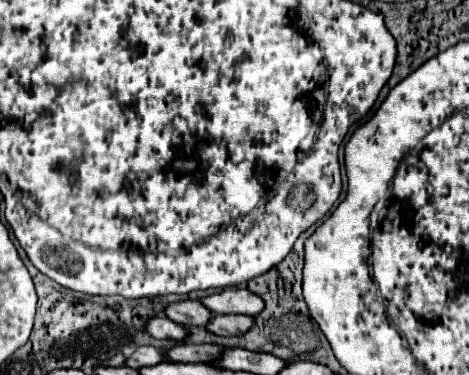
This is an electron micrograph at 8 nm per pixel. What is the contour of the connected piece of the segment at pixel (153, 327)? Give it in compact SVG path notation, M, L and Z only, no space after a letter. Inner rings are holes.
M159 316L159 318L151 318L147 320L147 334L153 338L173 338L173 340L183 340L187 336L185 326L175 324L173 320Z

